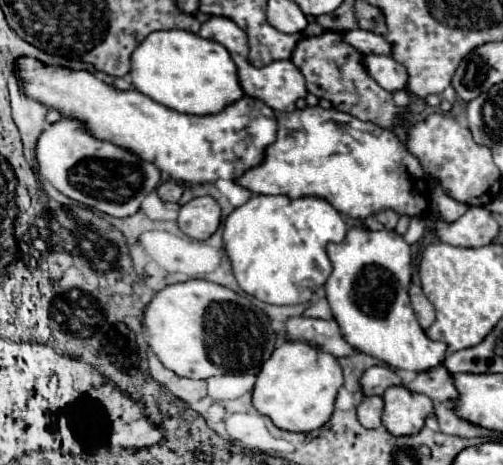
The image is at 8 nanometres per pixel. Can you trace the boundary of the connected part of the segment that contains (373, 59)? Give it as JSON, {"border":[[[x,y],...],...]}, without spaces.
{"border":[[[368,54],[364,56],[364,66],[368,70],[368,74],[388,92],[396,92],[406,88],[406,80],[408,80],[408,72],[402,64],[398,64],[392,56],[386,54]]]}

